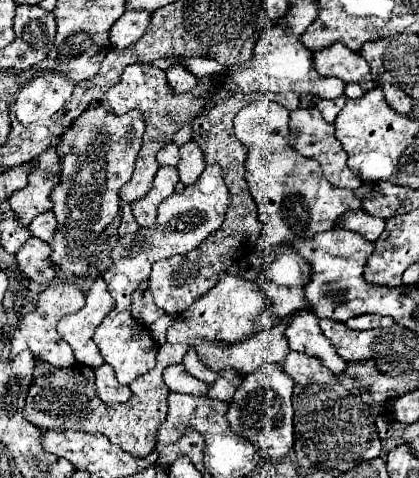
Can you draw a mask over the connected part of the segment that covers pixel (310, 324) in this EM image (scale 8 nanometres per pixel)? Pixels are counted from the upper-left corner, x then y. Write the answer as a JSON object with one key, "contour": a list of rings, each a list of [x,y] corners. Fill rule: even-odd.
{"contour":[[[295,310],[285,318],[277,318],[275,324],[285,324],[285,338],[289,340],[289,348],[297,352],[305,352],[309,356],[317,356],[333,374],[345,370],[345,360],[337,356],[331,342],[323,336],[317,316],[309,310]]]}

